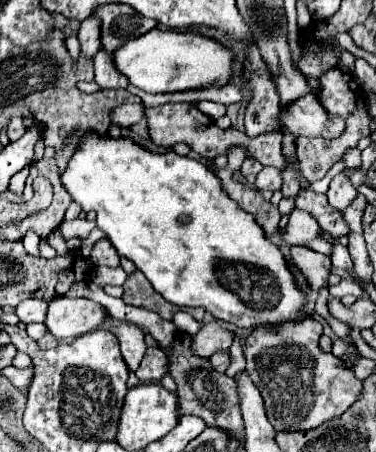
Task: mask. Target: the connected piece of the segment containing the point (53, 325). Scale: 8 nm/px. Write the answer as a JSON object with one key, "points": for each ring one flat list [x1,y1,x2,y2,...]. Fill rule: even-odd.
{"points":[[54,297,48,303,44,325,56,339,72,339,102,327,106,319,104,307,90,299]]}

